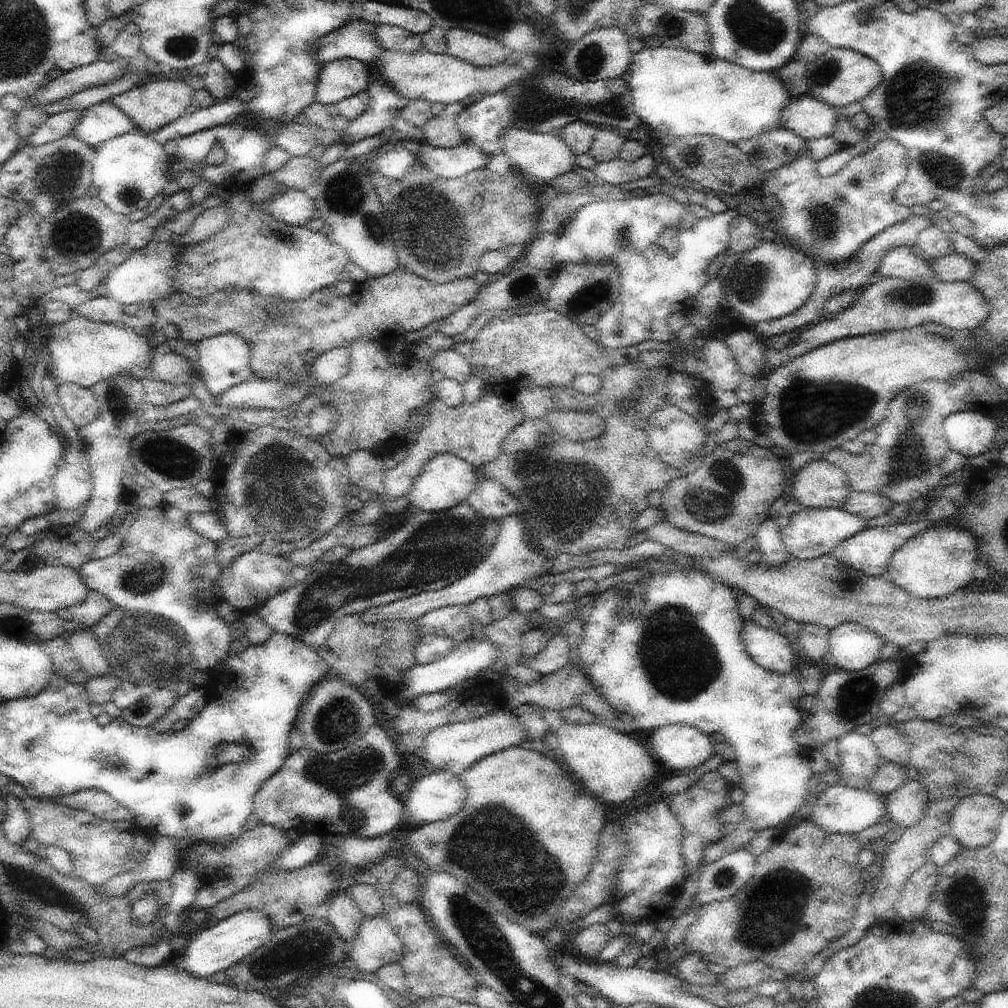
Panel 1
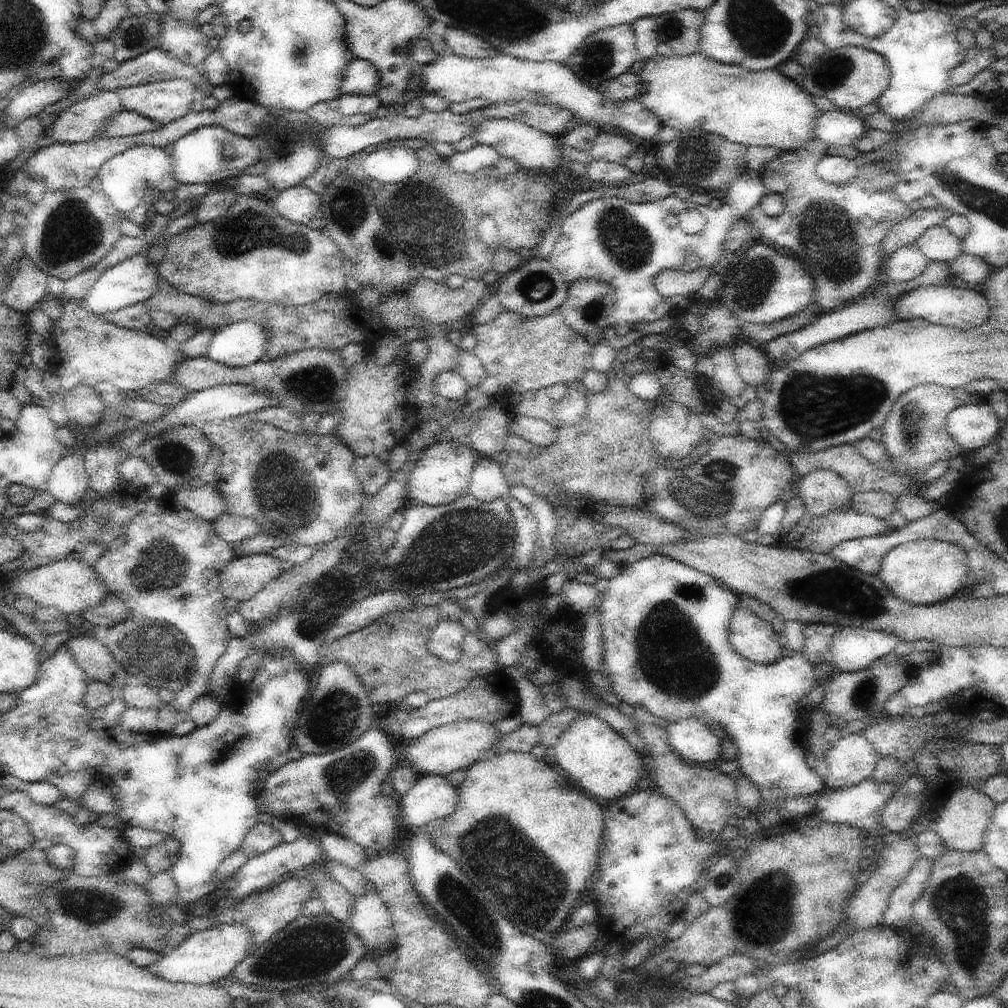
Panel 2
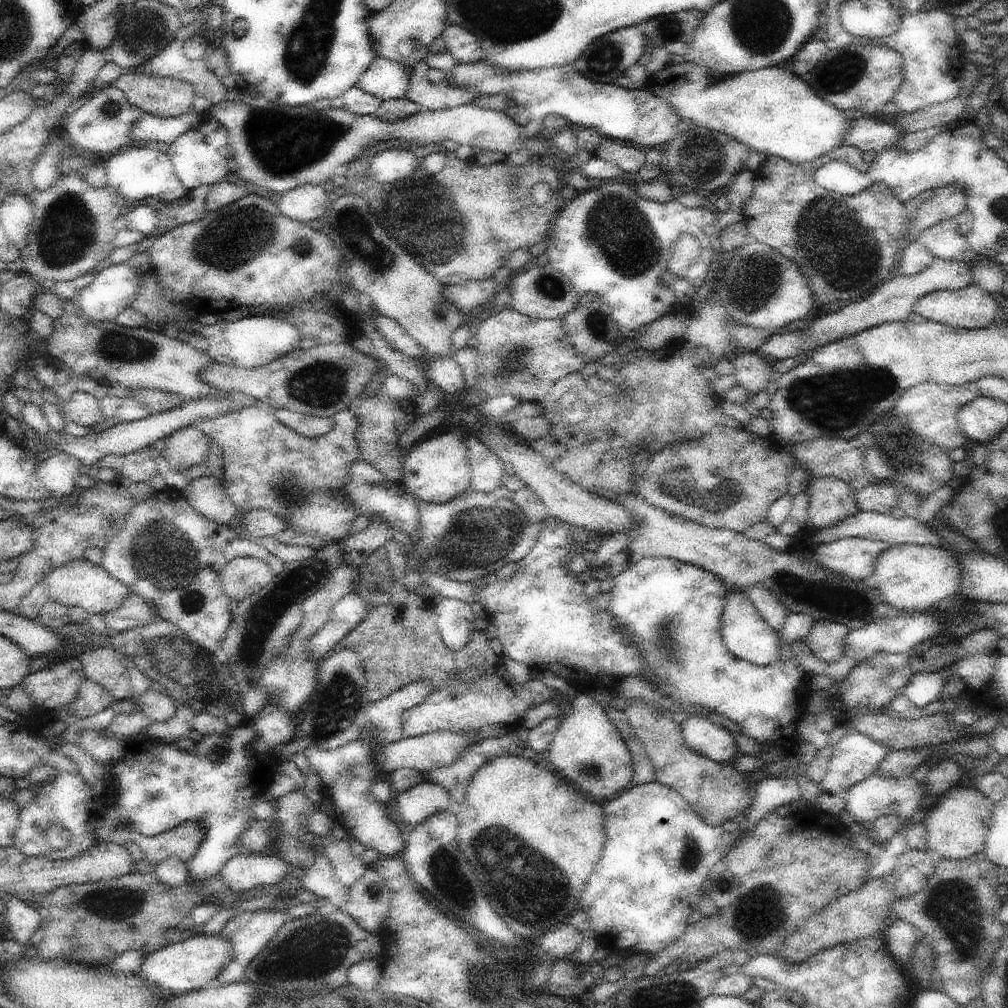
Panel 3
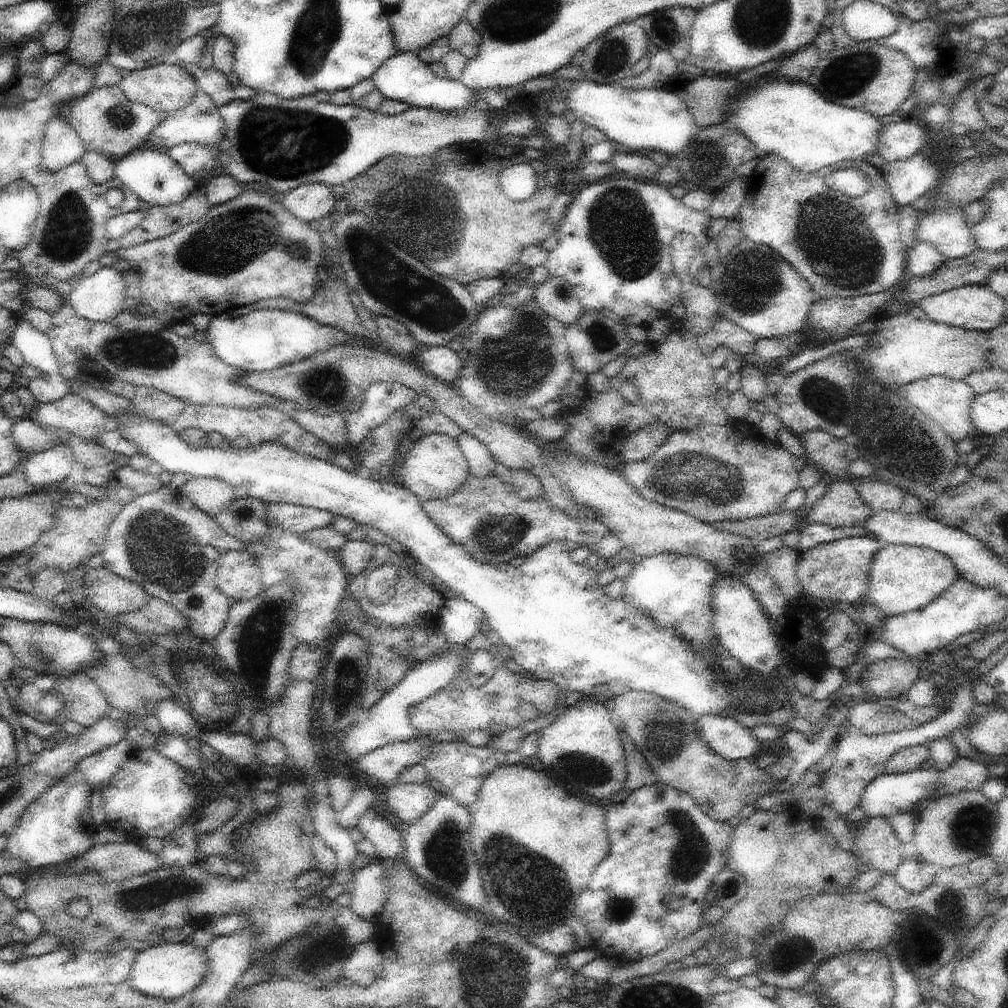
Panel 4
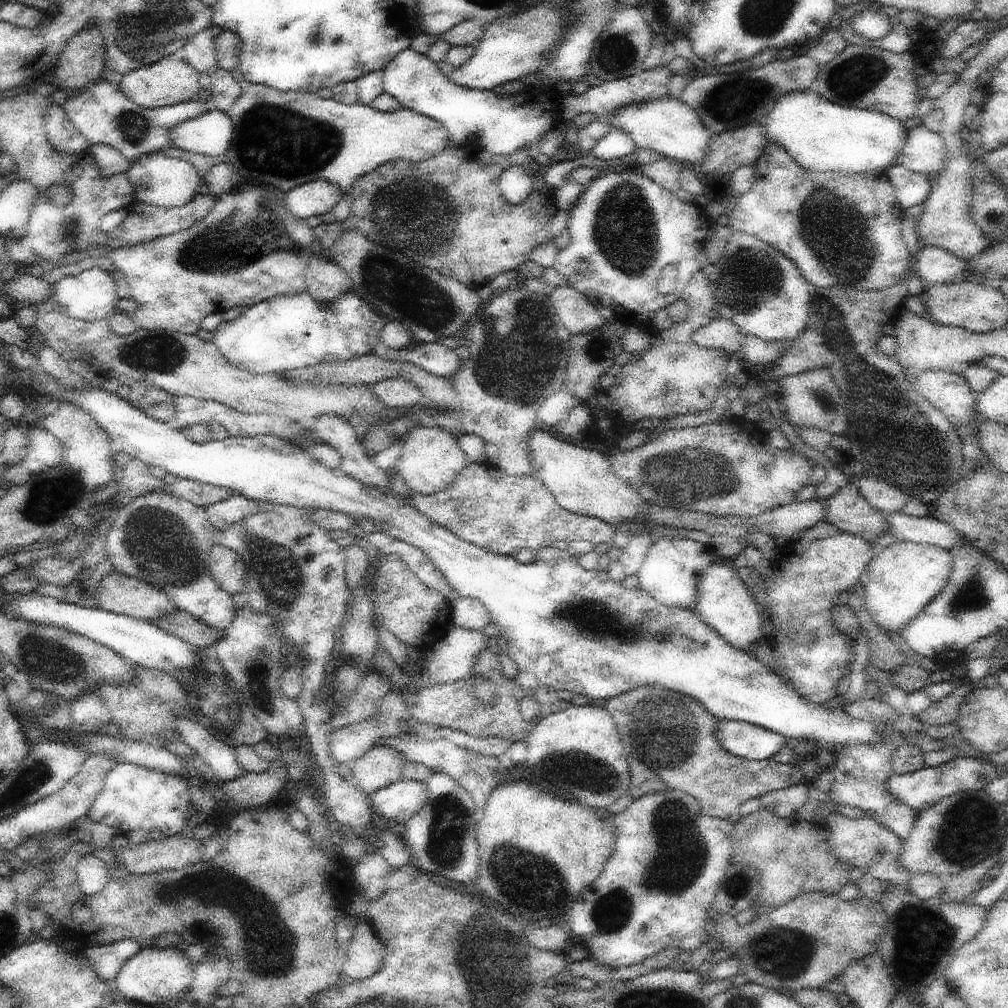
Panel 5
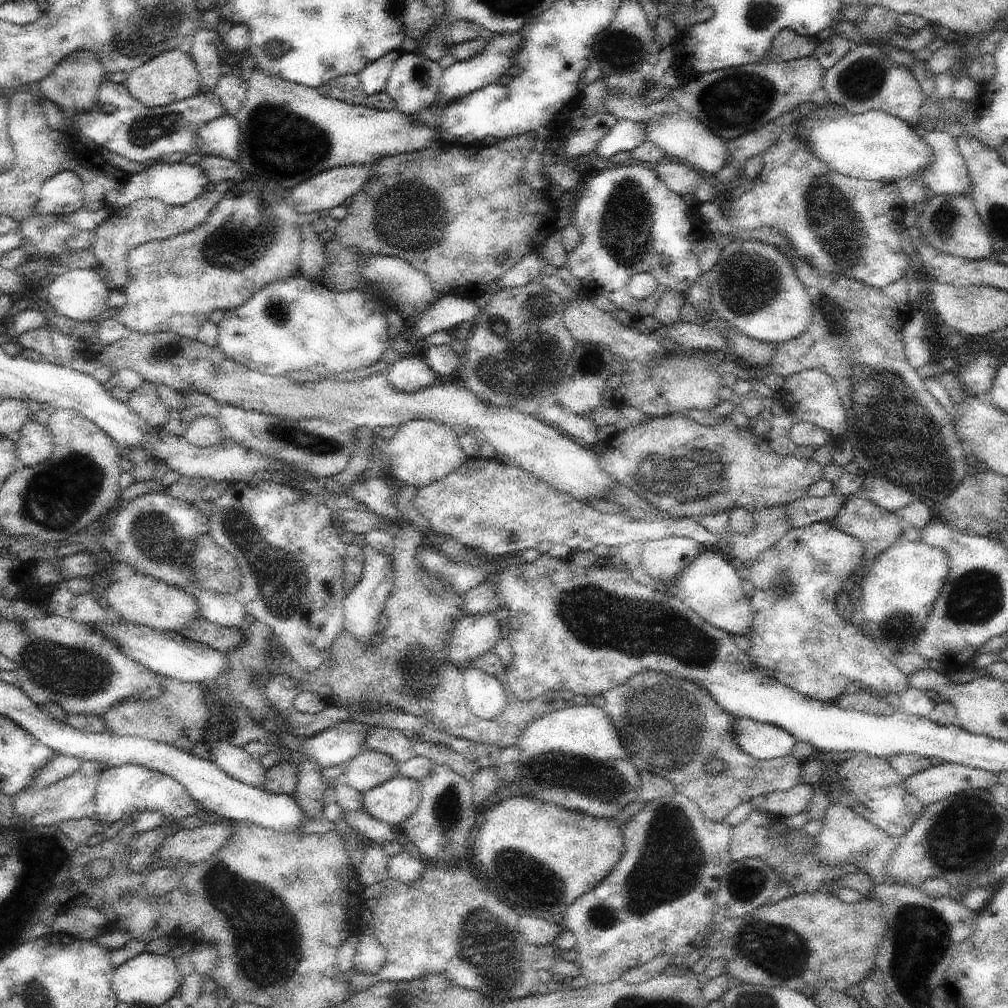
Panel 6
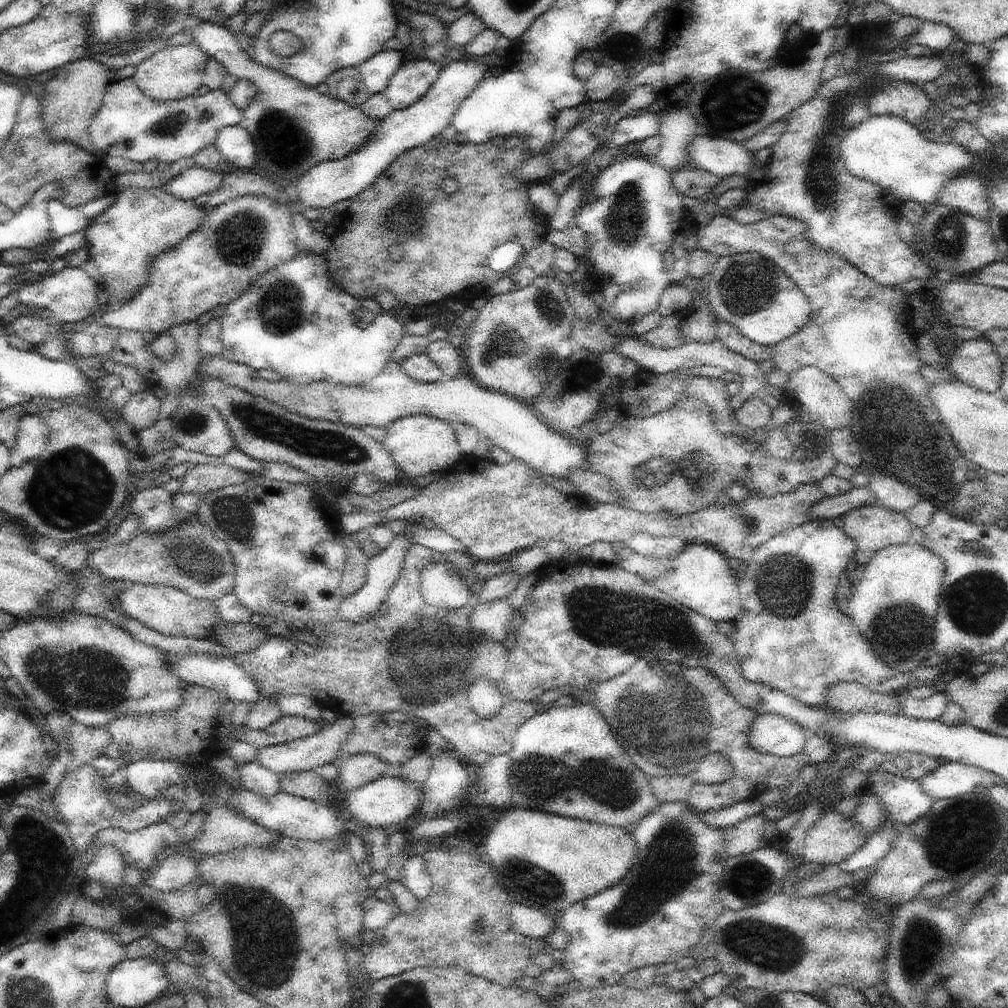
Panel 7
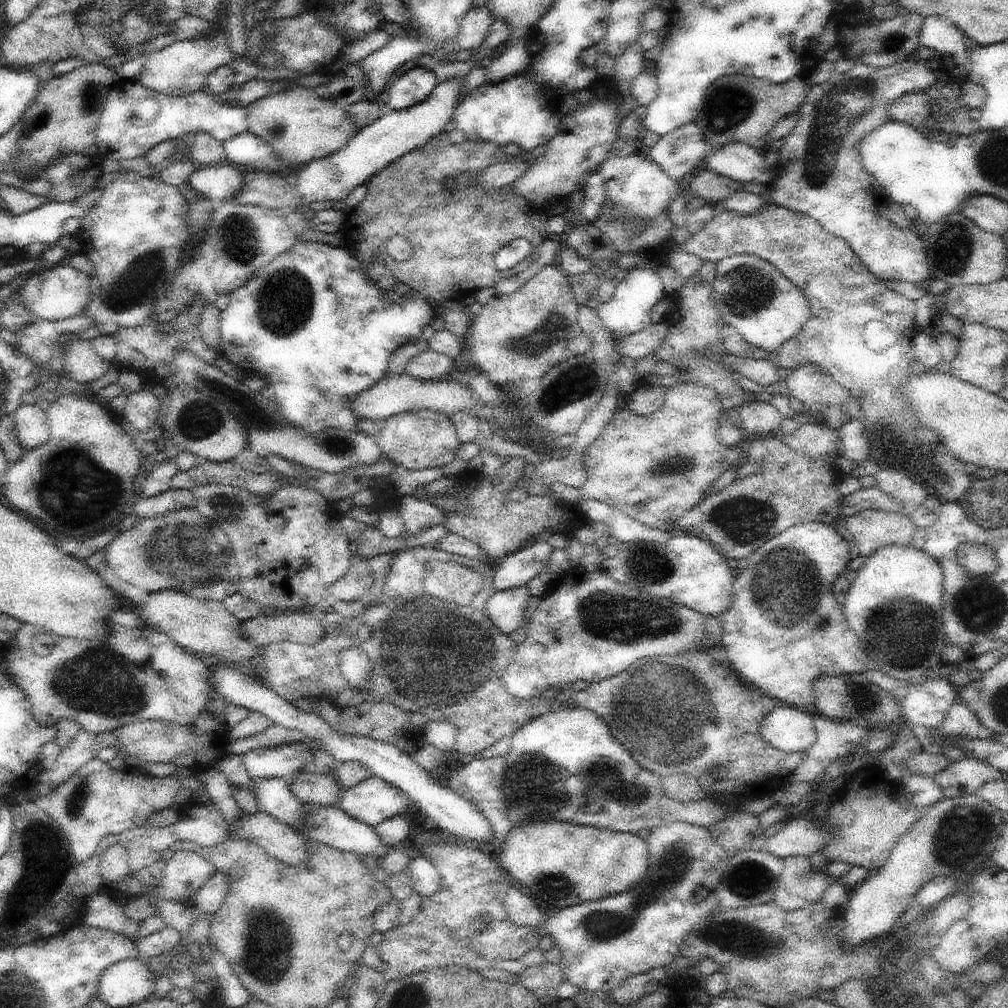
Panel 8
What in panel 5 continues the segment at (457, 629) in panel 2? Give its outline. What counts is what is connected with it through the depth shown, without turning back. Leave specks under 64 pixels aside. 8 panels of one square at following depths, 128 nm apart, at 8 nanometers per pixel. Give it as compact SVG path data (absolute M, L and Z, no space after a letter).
M460 597L450 602L449 614L452 625L466 630L482 631L492 620L490 612L486 610L482 602L474 598Z

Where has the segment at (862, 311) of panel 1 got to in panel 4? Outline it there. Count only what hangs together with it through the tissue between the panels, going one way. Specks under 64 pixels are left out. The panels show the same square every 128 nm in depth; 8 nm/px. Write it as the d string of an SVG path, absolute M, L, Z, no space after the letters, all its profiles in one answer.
M986 284L965 285L944 293L937 293L924 298L917 306L920 306L933 322L946 322L946 325L949 326L988 332L989 334L1007 318L1006 300L995 294Z

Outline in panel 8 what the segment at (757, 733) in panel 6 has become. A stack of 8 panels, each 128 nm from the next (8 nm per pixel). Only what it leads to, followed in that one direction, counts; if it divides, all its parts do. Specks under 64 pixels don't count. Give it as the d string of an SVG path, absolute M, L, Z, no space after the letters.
M779 703L762 722L762 738L782 752L806 752L816 742L812 717Z

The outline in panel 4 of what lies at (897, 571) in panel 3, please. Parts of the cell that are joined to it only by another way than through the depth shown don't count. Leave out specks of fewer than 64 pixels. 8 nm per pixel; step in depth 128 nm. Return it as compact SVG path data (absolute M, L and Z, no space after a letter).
M888 543L874 556L866 597L886 617L898 617L934 603L956 583L959 576L952 560L938 550Z

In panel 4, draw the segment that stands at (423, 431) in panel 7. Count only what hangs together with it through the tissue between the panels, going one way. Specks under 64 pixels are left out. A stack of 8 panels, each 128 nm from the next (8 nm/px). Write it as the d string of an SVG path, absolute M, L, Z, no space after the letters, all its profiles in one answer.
M431 433L414 439L414 446L400 463L398 480L420 500L448 499L466 482L470 470L456 439Z

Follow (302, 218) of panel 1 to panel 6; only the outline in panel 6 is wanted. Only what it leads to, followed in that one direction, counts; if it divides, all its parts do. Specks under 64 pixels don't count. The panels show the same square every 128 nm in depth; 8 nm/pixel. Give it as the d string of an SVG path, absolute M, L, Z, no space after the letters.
M370 164L330 168L297 184L288 200L298 214L332 210L362 190L372 168Z

